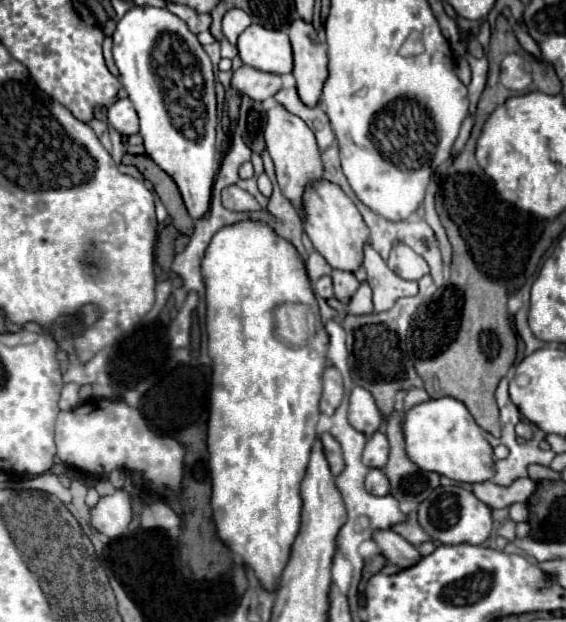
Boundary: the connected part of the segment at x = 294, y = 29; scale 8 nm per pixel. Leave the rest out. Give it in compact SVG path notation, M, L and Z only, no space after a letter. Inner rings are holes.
M302 19L290 25L290 43L294 51L294 69L298 95L304 105L314 107L320 101L324 81L328 77L326 47L320 45L316 29Z

